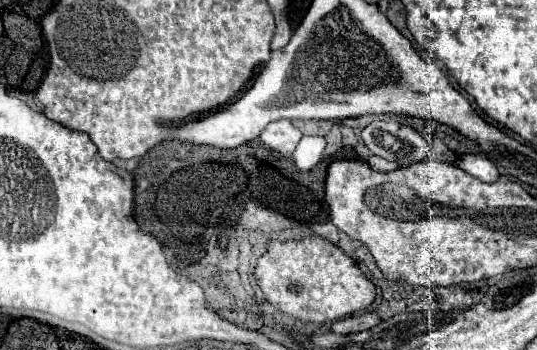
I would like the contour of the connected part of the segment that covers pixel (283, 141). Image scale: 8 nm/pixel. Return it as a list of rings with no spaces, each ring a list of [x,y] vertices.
[[[288,119],[268,123],[266,129],[262,131],[262,143],[268,145],[270,149],[280,151],[286,157],[290,157],[294,153],[300,137],[302,137],[302,133]]]

